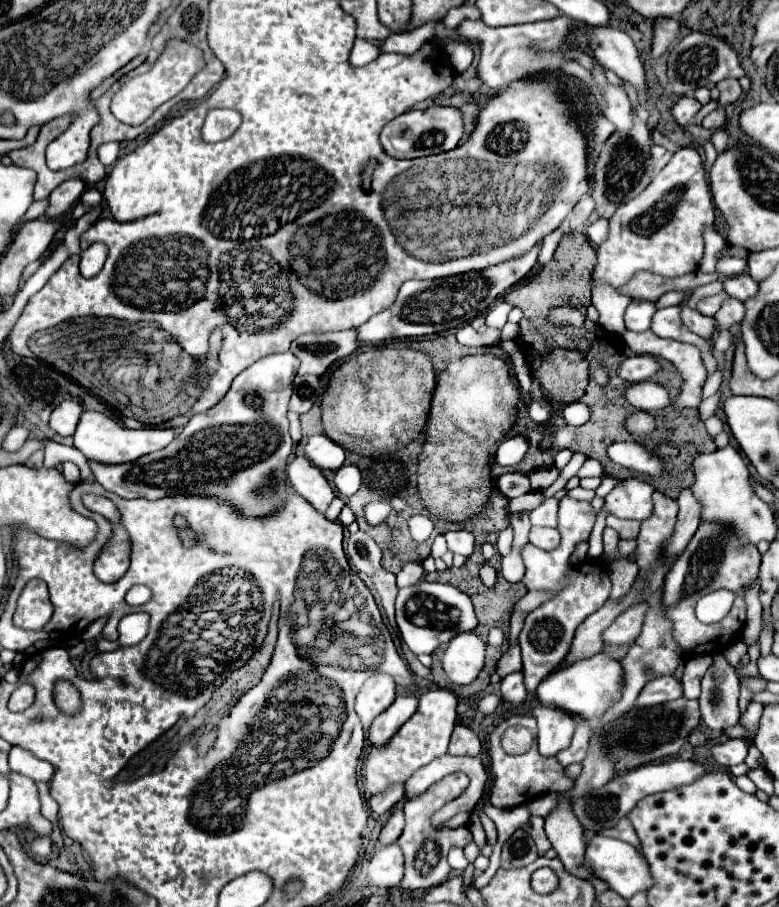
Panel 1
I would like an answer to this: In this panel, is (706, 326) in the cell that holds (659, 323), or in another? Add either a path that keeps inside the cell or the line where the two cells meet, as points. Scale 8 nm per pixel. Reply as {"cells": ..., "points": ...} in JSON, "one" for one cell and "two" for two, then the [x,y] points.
{"cells":"two","points":[[681,306],[681,318],[684,325],[692,333],[712,343]]}

